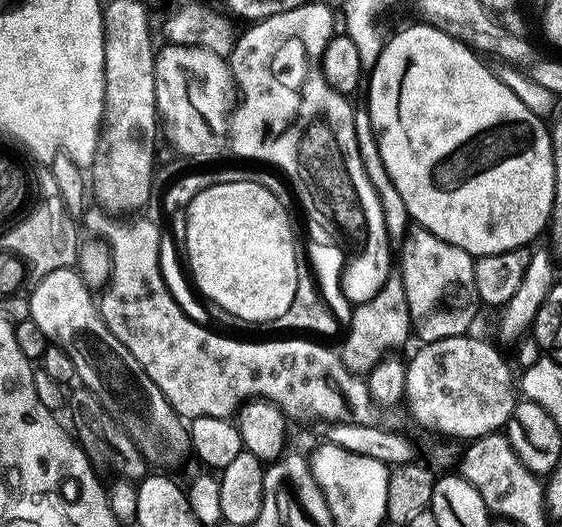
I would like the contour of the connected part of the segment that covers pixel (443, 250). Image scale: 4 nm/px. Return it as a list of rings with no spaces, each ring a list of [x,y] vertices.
[[[410,227],[404,240],[400,241],[401,269],[399,275],[407,290],[407,306],[409,307],[409,322],[418,341],[430,344],[443,338],[455,338],[466,335],[469,328],[477,320],[477,308],[482,307],[481,299],[475,286],[475,258],[467,250],[459,246],[451,246],[451,242],[443,242],[435,234],[425,228]]]

